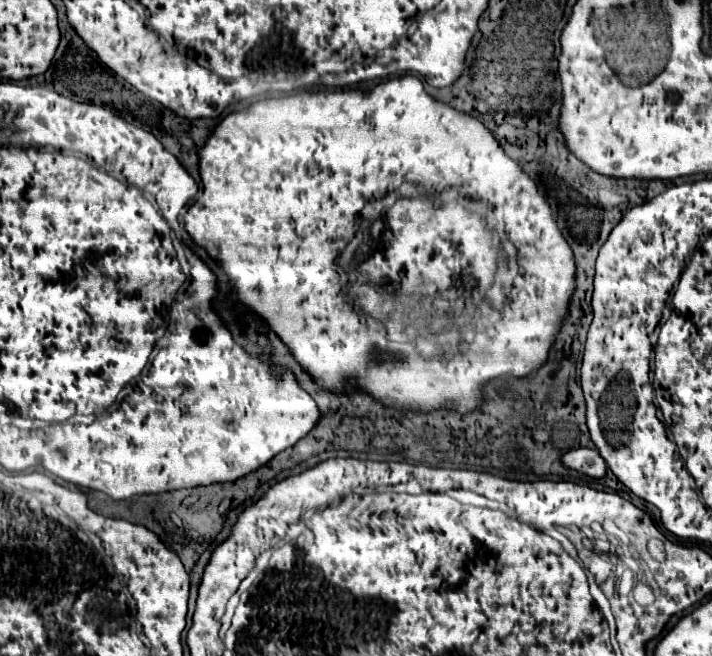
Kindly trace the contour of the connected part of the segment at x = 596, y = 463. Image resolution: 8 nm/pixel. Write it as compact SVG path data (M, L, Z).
M572 449L562 457L562 463L594 479L602 479L606 475L606 461L596 449Z

